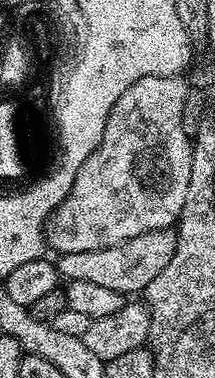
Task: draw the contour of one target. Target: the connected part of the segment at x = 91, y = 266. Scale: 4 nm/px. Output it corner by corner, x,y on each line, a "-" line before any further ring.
175,228
146,231
114,247
106,247
98,251
74,251
59,254
59,276
65,282
99,283
102,287
110,287
110,291
118,291
125,295
140,295
147,290
150,283
154,283
155,277
165,269
166,263
174,259
175,246

